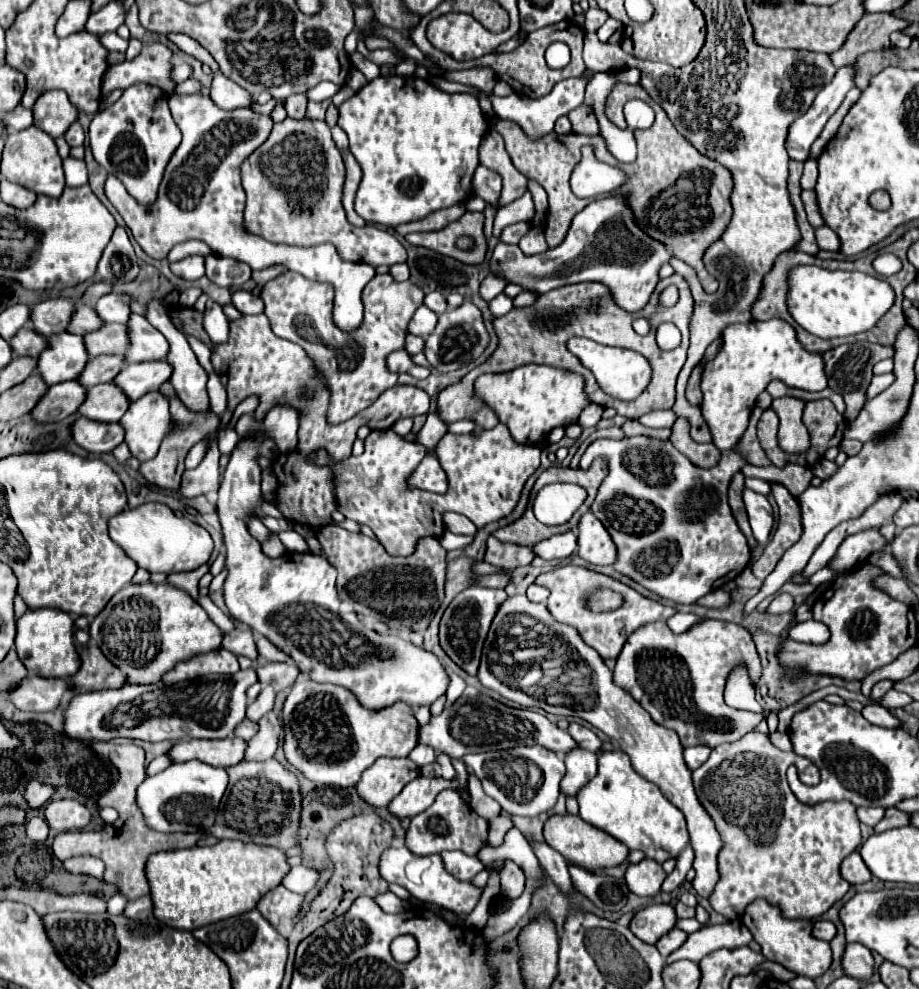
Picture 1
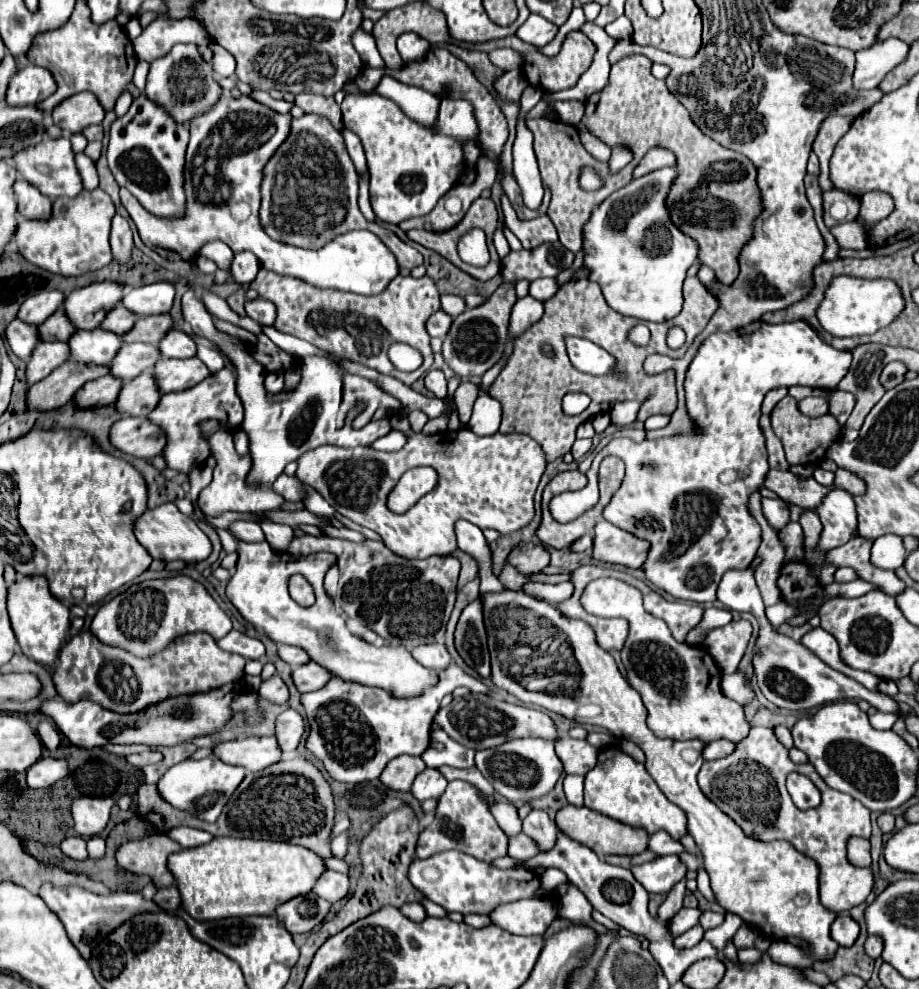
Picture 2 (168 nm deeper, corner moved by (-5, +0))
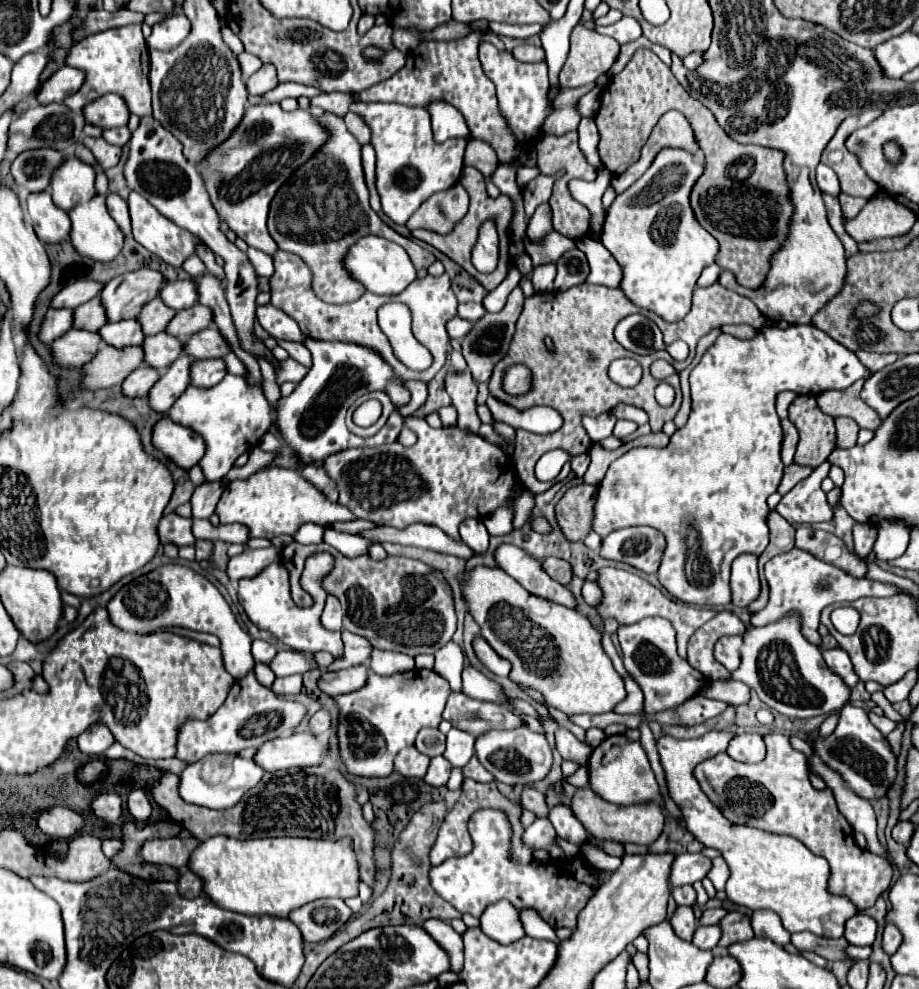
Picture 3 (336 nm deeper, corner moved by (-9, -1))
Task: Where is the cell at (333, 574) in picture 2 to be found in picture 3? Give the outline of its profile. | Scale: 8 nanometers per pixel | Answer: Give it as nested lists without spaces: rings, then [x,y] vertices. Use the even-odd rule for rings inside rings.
[[[328,595],[326,607],[324,607],[324,613],[322,613],[322,625],[332,629],[332,631],[340,631],[342,629],[342,615],[344,615],[344,611],[342,611],[338,597]]]

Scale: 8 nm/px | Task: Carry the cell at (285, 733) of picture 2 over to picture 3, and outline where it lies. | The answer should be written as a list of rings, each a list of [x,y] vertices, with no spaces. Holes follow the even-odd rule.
[[[318,711],[314,713],[310,719],[308,719],[308,727],[314,735],[320,735],[324,733],[328,727],[330,727],[330,715],[326,711]]]

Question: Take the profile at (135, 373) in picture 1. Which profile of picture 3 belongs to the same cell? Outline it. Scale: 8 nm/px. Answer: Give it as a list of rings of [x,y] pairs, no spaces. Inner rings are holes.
[[[204,359],[192,365],[192,385],[194,387],[214,387],[226,375],[222,359]]]

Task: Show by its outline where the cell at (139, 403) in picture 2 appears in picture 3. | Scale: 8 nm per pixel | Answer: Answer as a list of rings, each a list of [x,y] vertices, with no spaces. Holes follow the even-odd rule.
[[[180,355],[180,359],[176,359],[176,363],[172,363],[160,375],[160,379],[156,381],[156,387],[152,387],[152,391],[148,391],[148,395],[146,395],[146,401],[152,411],[166,413],[172,407],[172,403],[180,397],[180,393],[190,383],[192,361],[194,359],[188,355]]]

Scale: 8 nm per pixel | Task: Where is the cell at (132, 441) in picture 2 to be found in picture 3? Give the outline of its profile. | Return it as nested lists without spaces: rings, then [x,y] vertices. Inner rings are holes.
[[[168,417],[152,425],[152,445],[182,469],[196,465],[204,455],[204,441]]]

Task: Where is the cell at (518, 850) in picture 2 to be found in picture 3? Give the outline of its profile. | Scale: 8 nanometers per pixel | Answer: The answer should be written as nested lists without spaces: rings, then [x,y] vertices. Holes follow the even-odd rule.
[[[536,819],[530,827],[524,829],[524,845],[532,847],[532,851],[548,851],[550,859],[564,859],[564,851],[556,843],[556,831],[548,819]]]

